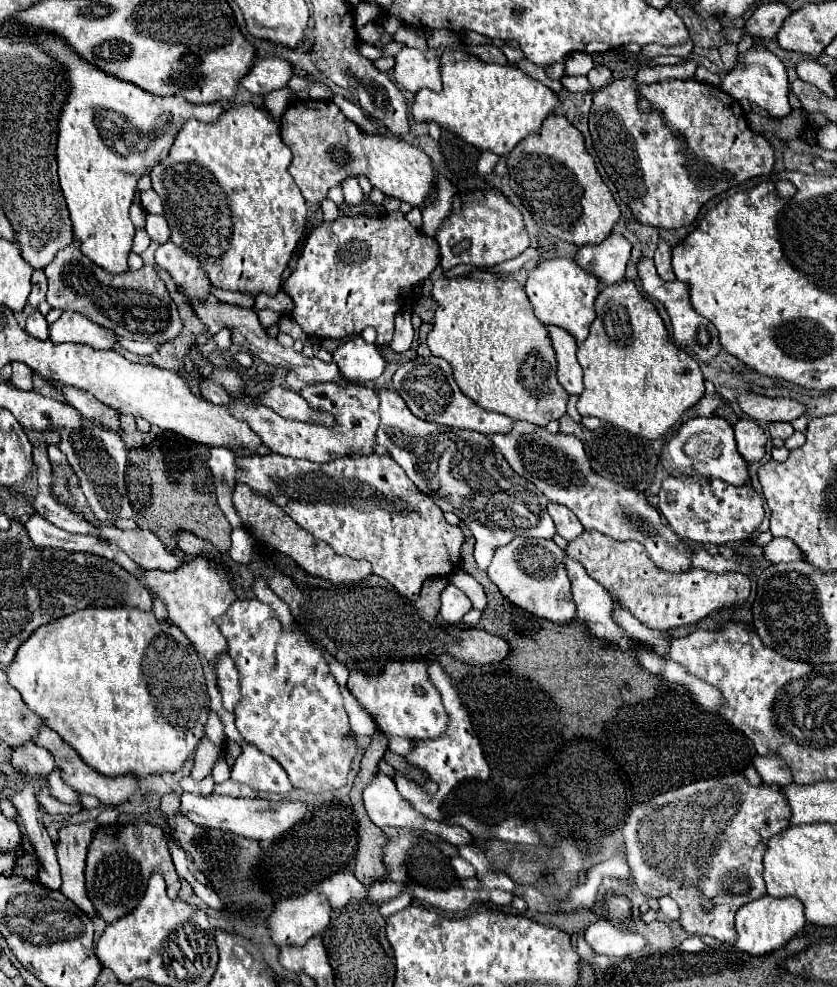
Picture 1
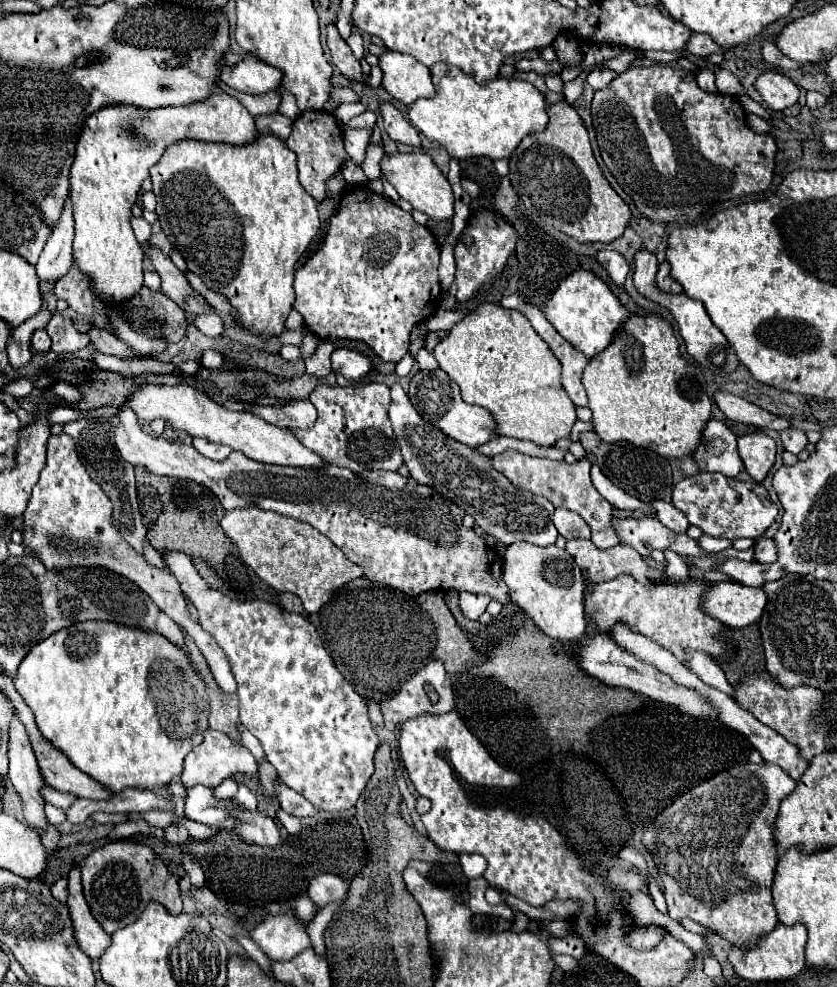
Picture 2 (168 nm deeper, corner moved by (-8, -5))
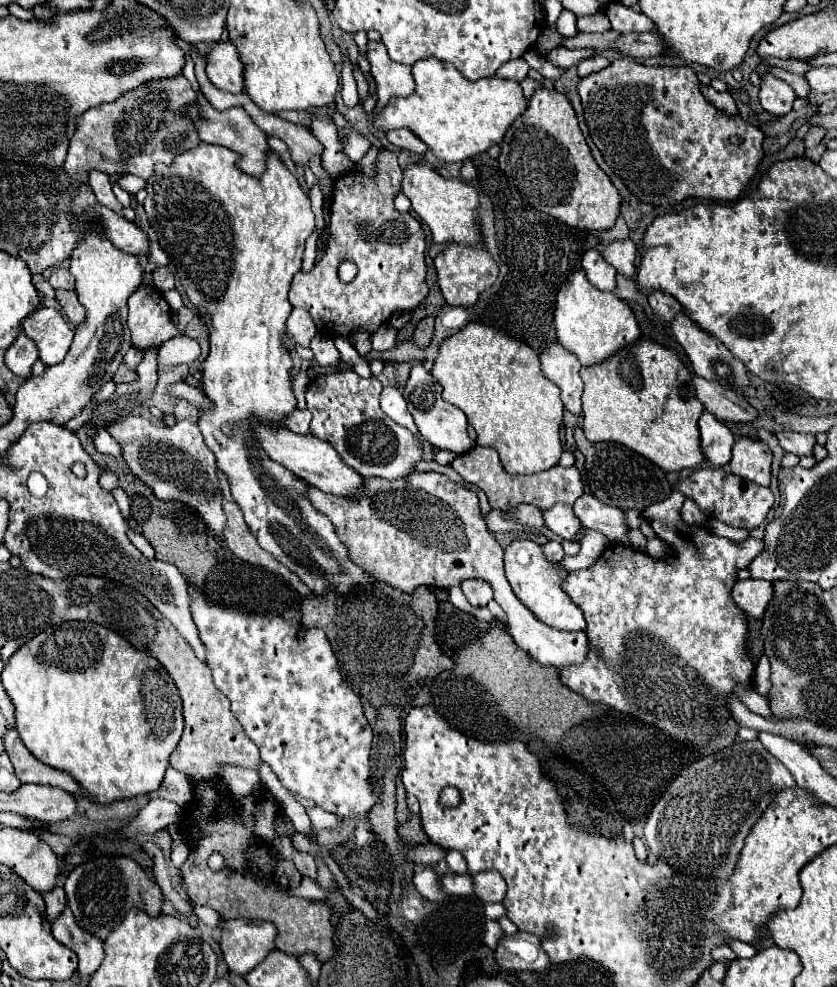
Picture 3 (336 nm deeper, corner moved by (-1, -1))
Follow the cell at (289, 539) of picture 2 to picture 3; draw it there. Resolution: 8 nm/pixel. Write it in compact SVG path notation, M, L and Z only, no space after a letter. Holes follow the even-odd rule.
M223 501L223 509L227 513L227 529L225 529L225 543L231 549L233 555L237 555L241 561L247 561L251 565L259 565L265 567L267 571L283 577L297 593L301 595L311 595L311 591L303 585L303 581L289 573L289 569L283 569L283 565L271 557L271 553L267 553L257 539L253 537L253 533L247 529L247 523L243 521L243 513L239 509L239 505L235 505L233 501Z

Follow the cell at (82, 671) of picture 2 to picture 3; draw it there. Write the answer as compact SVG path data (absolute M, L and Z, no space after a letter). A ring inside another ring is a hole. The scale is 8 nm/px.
M69 621L69 623L53 625L47 631L33 637L31 641L27 641L17 653L11 655L1 677L3 677L3 687L15 705L15 729L19 731L23 745L45 765L69 773L89 793L91 801L95 801L99 805L109 805L119 799L133 799L137 795L147 795L147 793L159 789L163 775L169 767L169 755L175 751L179 737L183 733L183 715L181 715L179 693L177 693L169 673L163 667L159 667L159 661L153 661L151 655L137 651L121 635L117 635L111 629L105 629L91 621Z

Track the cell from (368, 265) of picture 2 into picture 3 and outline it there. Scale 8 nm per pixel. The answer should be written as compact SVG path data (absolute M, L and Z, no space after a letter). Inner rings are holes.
M381 147L375 173L375 177L369 177L353 171L335 181L327 251L313 271L301 271L291 283L291 305L307 309L319 333L329 337L351 335L357 329L369 329L373 333L393 313L417 307L429 291L425 283L425 233L421 223L411 213L399 213L393 207L403 179L397 155ZM365 223L371 223L371 235L363 229ZM343 259L351 259L359 267L351 283L337 279L337 267Z

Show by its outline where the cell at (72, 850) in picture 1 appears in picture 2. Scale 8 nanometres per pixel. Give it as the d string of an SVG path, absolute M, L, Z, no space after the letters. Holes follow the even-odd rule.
M80 865L72 867L68 881L70 881L70 889L68 889L66 905L70 907L70 917L74 917L74 931L76 931L74 937L78 937L78 945L82 945L82 951L88 957L98 959L104 953L104 949L110 945L110 935L104 933L102 925L90 913L90 907L82 891Z

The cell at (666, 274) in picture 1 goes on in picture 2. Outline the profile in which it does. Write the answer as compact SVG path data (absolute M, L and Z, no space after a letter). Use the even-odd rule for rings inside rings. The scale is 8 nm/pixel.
M664 261L658 269L658 275L656 275L656 285L662 289L662 291L668 291L668 293L680 293L682 287L670 277L670 263Z

